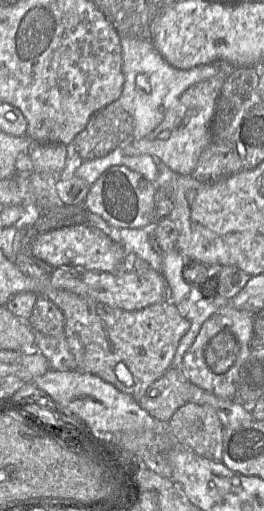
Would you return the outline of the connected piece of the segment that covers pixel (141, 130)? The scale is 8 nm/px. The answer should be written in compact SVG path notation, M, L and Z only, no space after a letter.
M120 37L122 47L122 72L124 85L118 103L126 109L134 118L133 138L140 139L151 133L164 119L169 109L174 107L180 96L191 86L212 78L216 75L229 75L235 66L224 61L214 61L209 64L196 66L188 70L180 70L166 62L161 54L155 49L152 41L143 41L127 37Z

